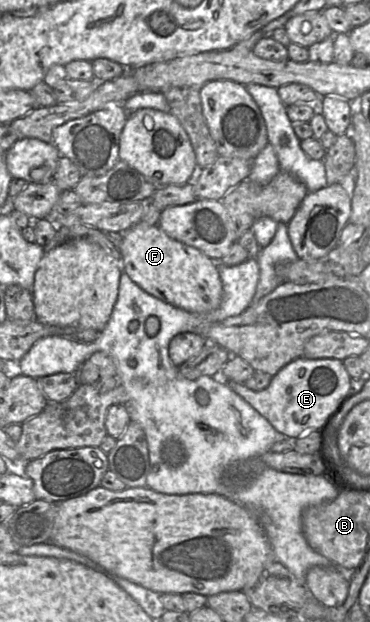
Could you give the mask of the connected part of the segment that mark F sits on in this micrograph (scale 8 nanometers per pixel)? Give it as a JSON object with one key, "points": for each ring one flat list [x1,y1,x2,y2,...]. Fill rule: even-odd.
{"points":[[143,221,122,233,123,272,144,291,177,308,204,313,219,307,223,289,218,262,200,250,169,237,158,225]]}

